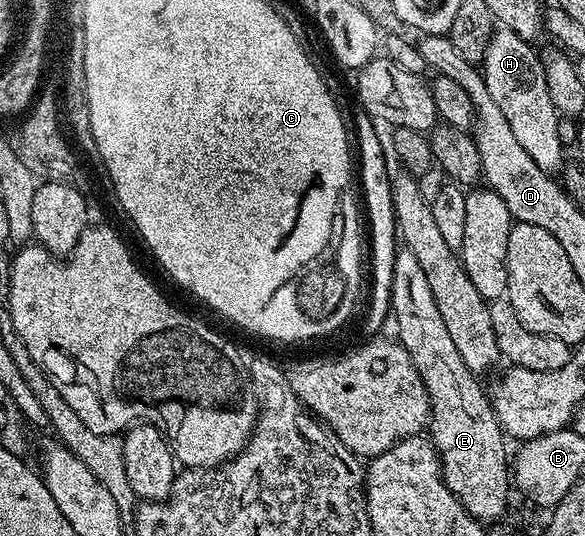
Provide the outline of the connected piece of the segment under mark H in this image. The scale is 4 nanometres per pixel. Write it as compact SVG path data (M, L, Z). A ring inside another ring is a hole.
M498 28L494 30L481 60L481 72L491 98L506 118L519 144L542 171L551 175L564 166L565 147L559 139L560 116L549 96L542 56L532 47L528 40L517 36L512 30Z

